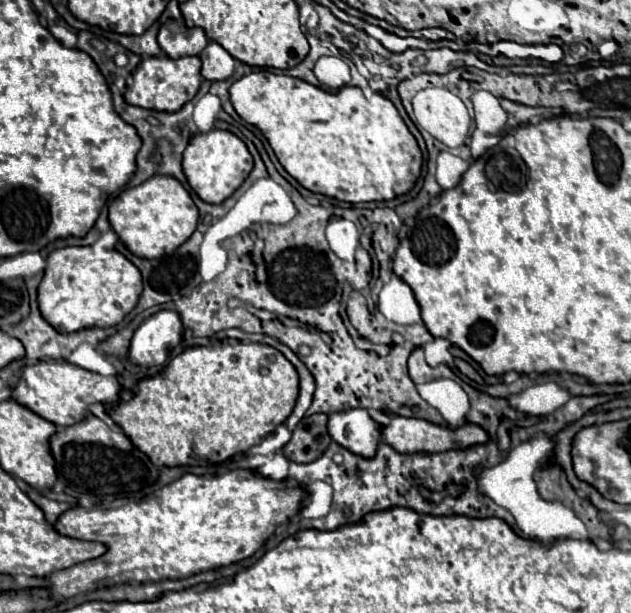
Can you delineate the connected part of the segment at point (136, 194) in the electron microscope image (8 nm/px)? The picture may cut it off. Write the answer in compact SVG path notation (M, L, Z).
M152 176L140 186L122 190L110 204L108 220L124 246L140 258L162 258L182 246L198 226L198 208L188 190L172 176Z

